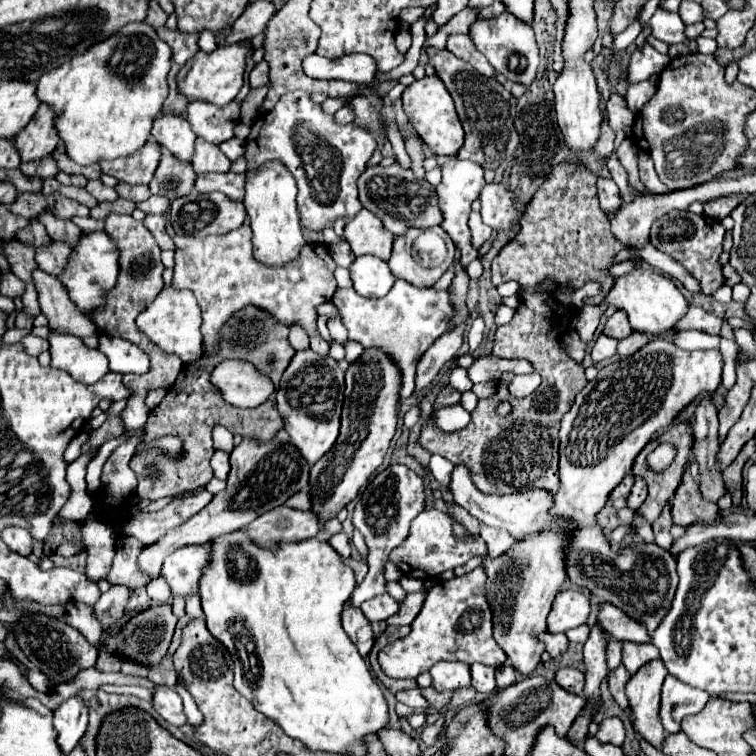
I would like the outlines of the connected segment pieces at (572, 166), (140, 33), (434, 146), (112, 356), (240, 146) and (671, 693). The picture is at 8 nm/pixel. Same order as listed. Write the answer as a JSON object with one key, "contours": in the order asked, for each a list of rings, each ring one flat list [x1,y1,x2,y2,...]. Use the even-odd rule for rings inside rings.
{"contours":[[[558,163,556,167,552,167,552,171,546,175,546,179,544,179,544,183,538,187,538,191,534,193,534,197,532,197,532,201,528,203,528,207,524,209,524,215,520,217,520,231,518,231,518,235,512,239,512,241,508,241,504,247,502,247,502,251,496,255,496,259,492,261,491,265,491,281,495,287,501,285,502,283,506,283,510,280,518,281,520,283,520,293,518,293,518,299,522,301,522,305,526,305,526,309,532,309,532,313,518,313,518,307,516,307,516,313,514,313,514,317,512,317,512,321,508,323,508,325,504,325,504,327,498,327,496,329,496,333,494,333,494,347,492,347,492,351,494,351,494,355,498,355,498,357,504,357,504,359,528,359,532,365,538,365,538,373,540,373,540,377,542,377,542,383,540,383,540,387,532,393,532,395,528,395,526,399,516,399,516,397,512,397,508,391,506,391,506,385,510,383,510,379,514,376,513,373,502,373,500,375,500,379,498,379,498,385,496,385,496,393,492,395,492,397,488,397,488,399,480,399,478,401,478,405,476,405,476,409,472,411,472,419,470,419,470,423,464,427,464,429,460,429,460,431,456,431,456,433,445,433,439,428,435,426,433,423,434,415,431,414,431,418,423,425,420,436,418,437,418,443,424,447,424,449,428,449,430,453,438,453,438,455,442,455,444,459,448,459,448,461,454,461,454,463,464,463,466,467,470,467,470,471,472,471,472,481,474,481,474,485,480,489,480,491,484,491,484,493,496,493,496,495,506,495,506,493,522,493,522,491,526,491,526,489,546,489,548,493,556,493,558,491,558,443,560,443,560,439,558,439,558,429,560,429,560,419,562,419,562,415,564,413,568,413,570,411,570,407,572,407,572,403,574,403,574,399,576,399,576,393,578,391,582,391,582,387,586,387,586,377,584,377,584,367,580,365,580,363,576,363,562,347,560,347,560,339,564,337,564,333,568,333,568,325,570,325,570,321,574,319,574,315,576,315,576,309,574,307,570,307,570,305,562,305,556,297,554,297,554,293,542,293,542,289,540,289,540,285,542,285,542,281,544,279,552,279,560,289,580,289,586,281,598,281,600,285,602,285,602,289,600,289,600,293,596,295,596,297,592,297,592,301,588,301,586,299,586,303,602,303,604,301,604,297,610,293,610,289,612,289,612,285,614,285,614,279,610,277,610,273,608,273,608,269,612,267,612,261,614,261,614,257,616,257,616,253,620,251,620,247,622,247,622,243,614,237,614,233,610,231,610,221,606,219,606,215,600,211,600,205,598,205,598,197,596,197,596,175,590,171,590,169,586,169,584,165,576,165,576,163],[530,353,538,353,538,361,534,361,534,357,530,357],[504,401,508,401,510,405,512,405,512,411,510,411,510,419,500,419,500,415,496,413,496,407,500,405,500,403,504,403]],[[130,23,118,29,118,33,104,39,100,45,92,45,80,57,58,65,38,81,38,99,48,103,56,113,56,129,68,155,80,165,92,165,100,159,126,157,138,151,150,137,152,121,162,111,162,103,168,97,166,75,172,67,170,47,156,35,156,29,148,23]],[[438,75,424,77,420,81,414,81,410,87,406,87,402,93,402,103,404,103,404,111,408,115,410,125,418,131,418,135,422,137,422,141,428,145,432,153,436,155,456,155,458,153,464,141,464,129,458,121,454,101]],[[100,335,98,351,102,351,110,361,110,371,116,373,146,373,150,369,150,359,138,345,122,339,122,337,110,337]],[[232,137,232,139,224,141,224,143,220,143,220,149,222,149,222,153,224,153,230,161,234,161,234,159,238,159,240,155,244,155,244,141,238,139,238,137]],[[666,677,662,685,660,699,660,721,666,733,678,733,680,721,686,715,694,715,704,709,710,695,702,689,694,689,692,685,682,685,676,677]]]}

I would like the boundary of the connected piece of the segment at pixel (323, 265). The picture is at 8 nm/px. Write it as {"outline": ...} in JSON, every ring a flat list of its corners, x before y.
{"outline":[[242,225,236,231,226,233,224,237,174,237,176,245,176,265,174,265,174,287,194,291,200,309,202,309,202,335,204,335,204,353,218,351,218,333,222,323,228,317,242,309,248,303,254,303,268,313,272,313,278,321,286,325,302,325,308,335,316,331,316,305,326,303,336,293,334,269,336,263,328,251,328,247,306,245,298,255,298,261,290,261,290,265,270,267,254,261,252,255,252,233,248,225]]}

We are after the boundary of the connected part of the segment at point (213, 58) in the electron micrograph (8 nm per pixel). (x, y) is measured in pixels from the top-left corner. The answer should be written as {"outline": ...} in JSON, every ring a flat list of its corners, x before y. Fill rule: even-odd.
{"outline":[[252,41,218,47,212,53,198,51,190,61,186,61,186,65,178,73,180,93,184,93,190,101,202,99,202,101,210,101,214,105,230,103,242,87,242,79,244,79,244,71,246,71,246,55,250,51,252,51]]}

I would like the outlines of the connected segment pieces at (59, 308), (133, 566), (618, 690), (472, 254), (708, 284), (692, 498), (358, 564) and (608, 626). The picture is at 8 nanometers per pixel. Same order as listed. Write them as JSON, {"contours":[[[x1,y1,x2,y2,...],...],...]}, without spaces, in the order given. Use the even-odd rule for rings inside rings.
{"contours":[[[34,269,32,281,38,291,40,309,50,321,48,323,50,329,68,331,82,339,90,337,90,335,98,335,98,327,86,315,82,315,74,309,74,303,70,301,66,289,54,275,50,275,42,269]],[[118,533,116,543,114,543,114,563,106,575,106,581,112,585,126,585,132,589,140,589,146,587,152,577,146,577,146,573,142,573,142,569,138,569,138,553,142,553,146,545,142,541,138,541,136,537]],[[620,665,616,671,610,671,608,673,608,685,610,685,610,693,612,697,616,699,616,703,620,705,620,709,624,713,630,713,630,707,628,707,628,699,624,695,624,685,628,683,630,679,630,673,626,673,624,665]],[[452,159,452,161,442,165,442,183,436,187,436,191,440,195,438,205,440,205,442,213,444,213,444,223,442,225,446,225,446,233,458,245,458,249,460,249,460,263,464,267,468,267,468,263,478,257,478,251,472,247,468,215,470,215,472,201,482,191,482,185,486,185,486,181,484,181,484,167,482,165,478,165,474,161,462,161,462,159]],[[670,211,652,225,650,241,662,253,680,261,700,281,704,295,712,295,716,289,720,289,724,285,722,265,718,263,718,257,722,253,724,231,726,229,720,225,720,221,716,221,712,217,696,215,690,211]],[[690,471,684,473,684,479,672,499,672,517,674,523,688,527,692,521,710,521,718,515,718,505,712,501,702,501,698,493,698,483,690,477]],[[352,557,344,559,344,563,348,563,357,577,357,583,360,584,368,573,368,565,363,560,355,560]],[[600,605,598,623,610,637,616,641,634,641,634,643,650,643,650,635,646,633,646,625,634,621,632,617,626,617,618,607,614,605]]]}

